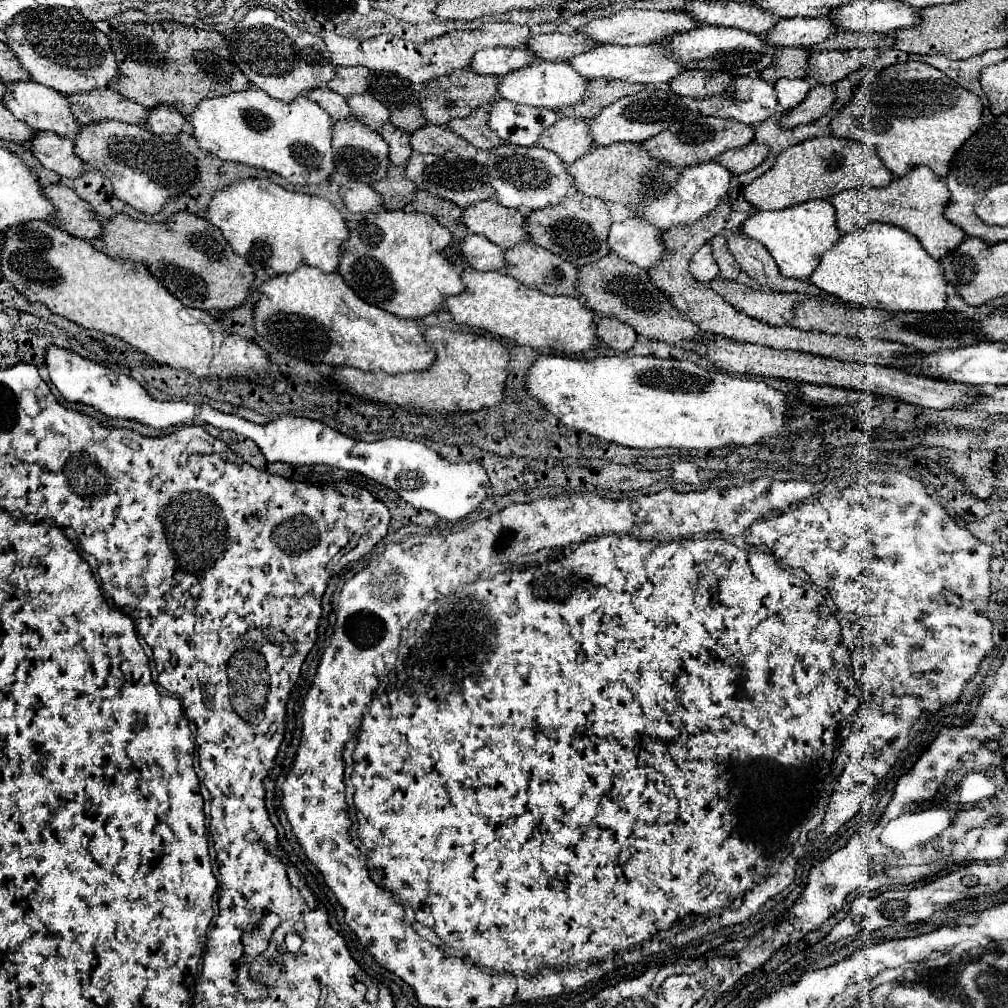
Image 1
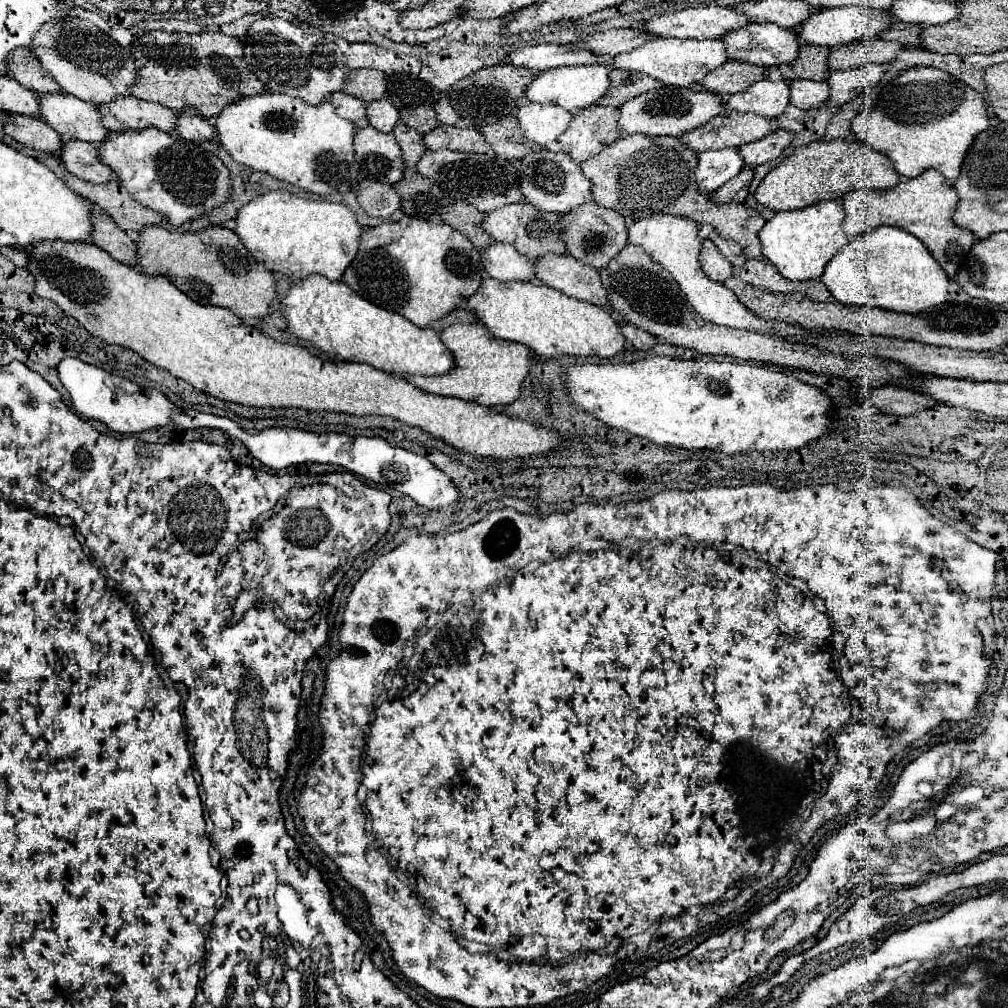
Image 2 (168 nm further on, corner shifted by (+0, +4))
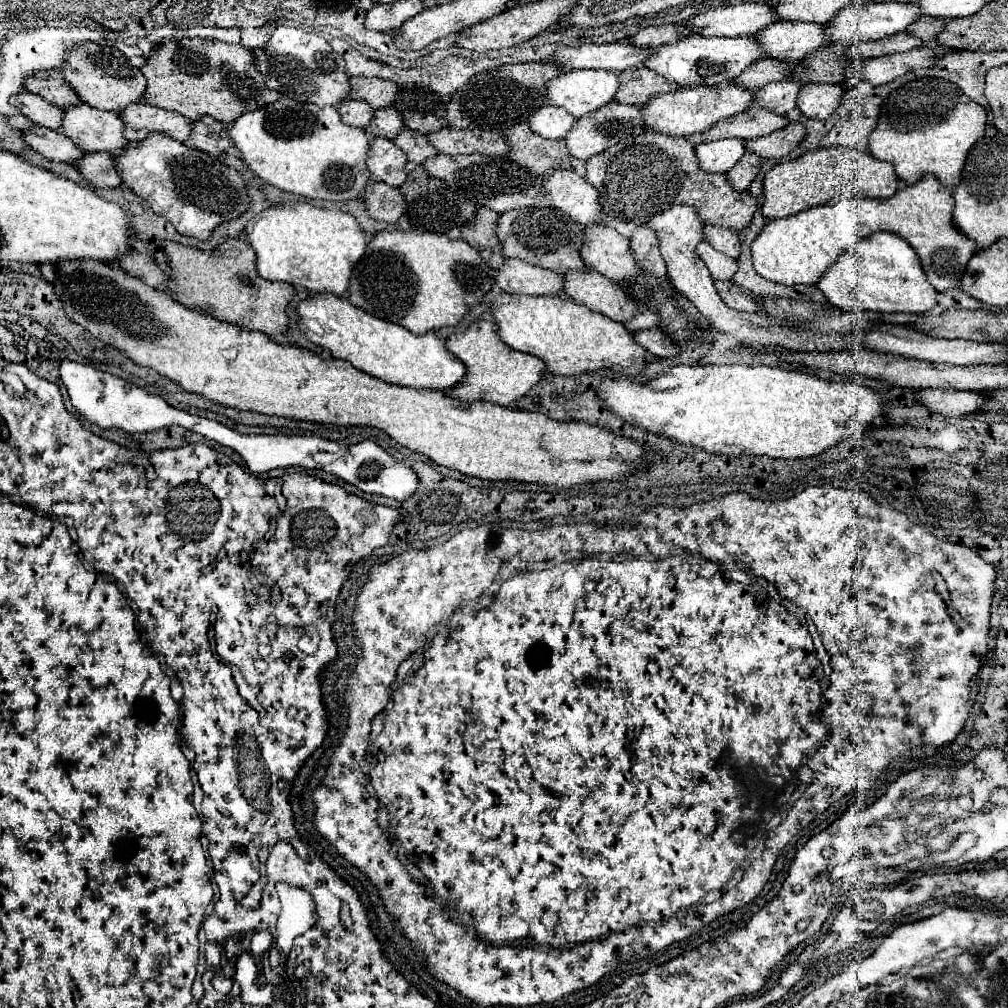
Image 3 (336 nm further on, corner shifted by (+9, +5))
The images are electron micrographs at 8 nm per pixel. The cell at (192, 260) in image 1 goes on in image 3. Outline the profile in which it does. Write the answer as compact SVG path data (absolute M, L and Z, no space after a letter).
M227 239L217 247L215 253L167 241L165 253L173 269L171 293L179 303L187 305L189 309L213 315L219 321L237 323L241 329L263 331L273 339L287 333L287 305L293 299L295 291L289 283L271 283L257 275L257 257L247 241Z

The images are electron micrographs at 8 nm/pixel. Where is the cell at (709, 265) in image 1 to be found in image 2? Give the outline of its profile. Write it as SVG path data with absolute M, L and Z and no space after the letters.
M704 240L704 242L702 242L700 266L702 266L702 272L704 272L710 280L716 280L716 282L724 282L724 280L732 274L730 262L720 254L720 250L718 250L710 240Z

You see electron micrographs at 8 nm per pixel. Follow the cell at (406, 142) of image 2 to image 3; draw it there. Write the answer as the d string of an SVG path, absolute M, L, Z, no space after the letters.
M401 129L395 137L395 145L407 153L407 161L415 165L423 165L429 157L437 155L437 149L429 143L429 139L417 131Z

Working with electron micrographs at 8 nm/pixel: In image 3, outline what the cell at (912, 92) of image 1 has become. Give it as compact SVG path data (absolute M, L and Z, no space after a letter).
M913 79L895 89L883 103L877 129L869 135L869 151L879 161L887 161L895 167L897 177L909 185L921 181L925 173L933 173L945 187L955 187L961 181L961 171L971 147L985 137L987 113L981 105L971 101L955 83L943 79Z

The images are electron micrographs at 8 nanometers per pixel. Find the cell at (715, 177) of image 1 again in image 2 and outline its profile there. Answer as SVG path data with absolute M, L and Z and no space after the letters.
M724 148L724 150L708 150L698 156L696 166L696 184L698 192L710 194L718 190L722 184L726 184L730 178L734 178L742 170L744 162L736 148Z

